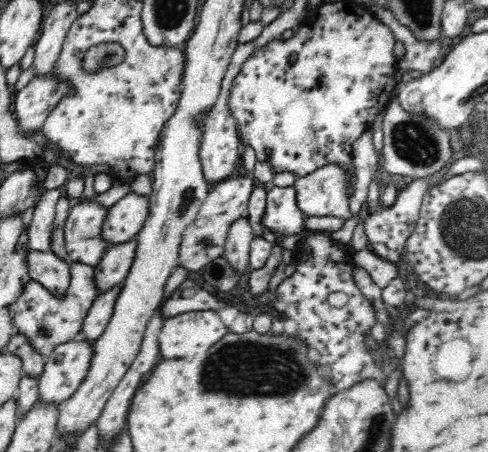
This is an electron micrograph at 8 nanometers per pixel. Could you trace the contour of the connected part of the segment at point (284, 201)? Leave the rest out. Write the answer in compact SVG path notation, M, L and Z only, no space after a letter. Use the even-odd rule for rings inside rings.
M278 188L268 190L267 204L261 218L261 227L280 236L298 235L305 230L306 217L296 203L296 190Z

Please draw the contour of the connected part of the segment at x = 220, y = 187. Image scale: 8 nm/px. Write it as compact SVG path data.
M252 178L226 179L212 187L198 216L186 228L178 250L178 264L189 271L201 270L215 258L222 257L229 230L239 218L246 215L248 202L256 188Z

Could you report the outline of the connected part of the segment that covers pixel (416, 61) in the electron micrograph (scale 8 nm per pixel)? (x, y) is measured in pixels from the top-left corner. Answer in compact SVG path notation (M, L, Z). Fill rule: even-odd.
M376 4L371 8L372 14L382 20L382 22L391 28L397 41L404 43L404 56L397 61L397 71L400 73L410 70L428 73L436 66L436 59L440 56L442 48L441 40L418 40L415 34L404 26L392 14L391 9L376 8Z

